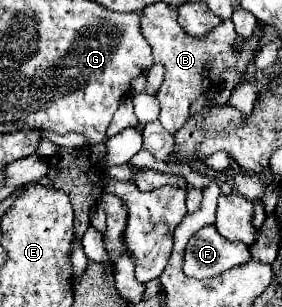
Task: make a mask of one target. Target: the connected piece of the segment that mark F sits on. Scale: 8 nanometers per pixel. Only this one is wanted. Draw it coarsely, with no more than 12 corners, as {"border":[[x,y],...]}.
{"border":[[203,226],[185,248],[183,272],[213,278],[245,264],[249,248]]}

